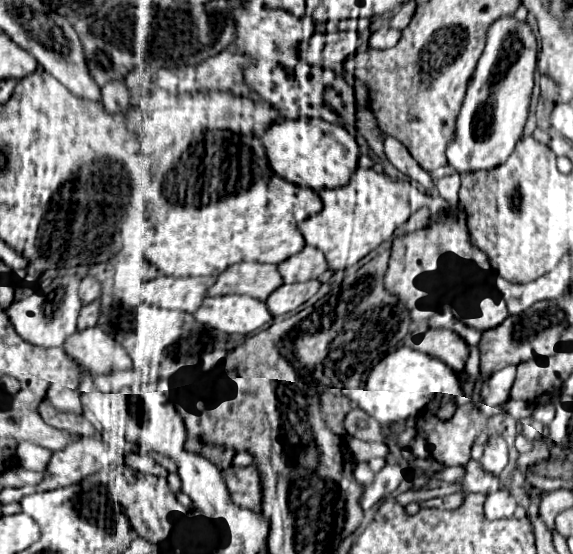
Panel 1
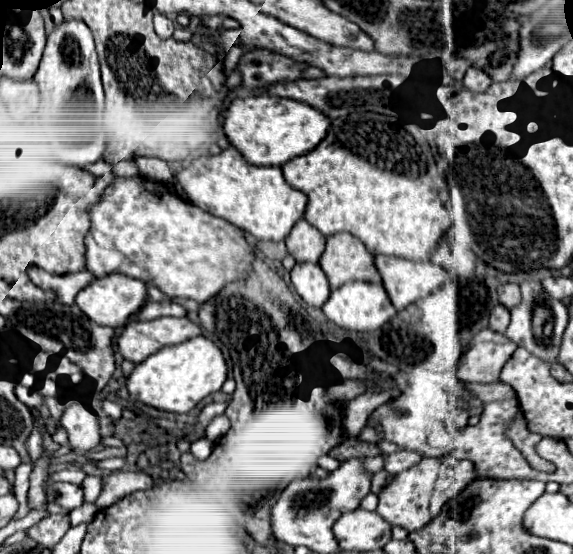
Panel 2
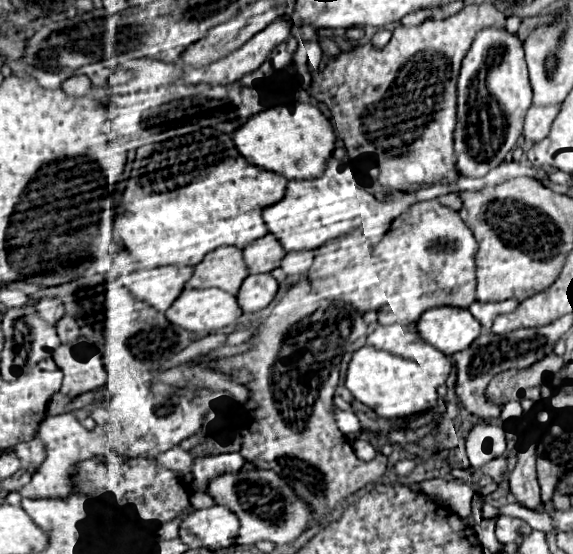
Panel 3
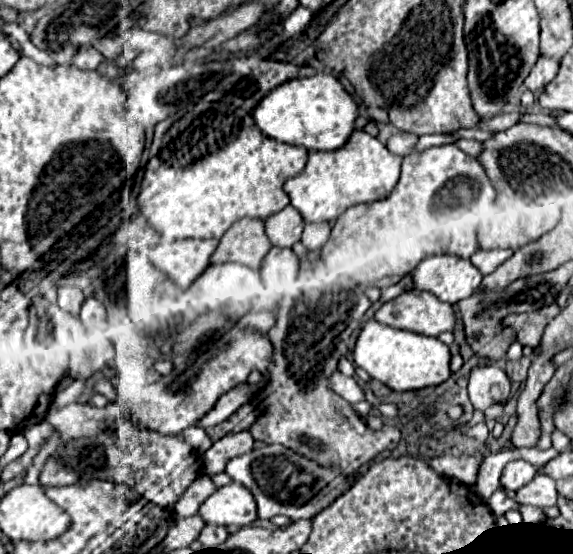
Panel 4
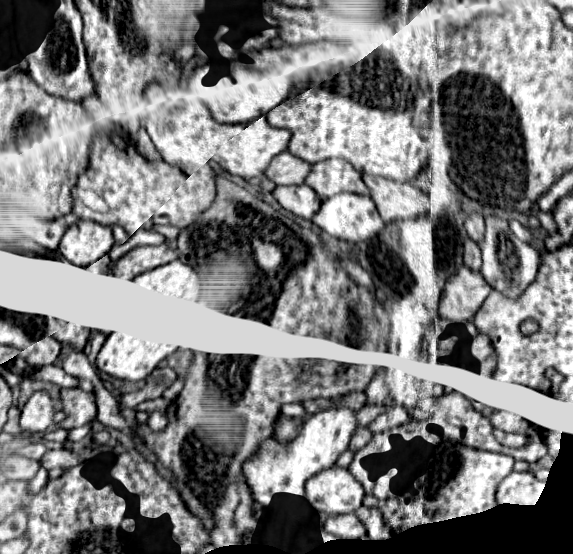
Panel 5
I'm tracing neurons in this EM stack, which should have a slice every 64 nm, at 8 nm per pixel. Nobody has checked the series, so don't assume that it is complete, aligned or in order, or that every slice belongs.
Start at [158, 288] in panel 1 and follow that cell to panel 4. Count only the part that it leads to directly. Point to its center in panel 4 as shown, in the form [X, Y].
[182, 260]

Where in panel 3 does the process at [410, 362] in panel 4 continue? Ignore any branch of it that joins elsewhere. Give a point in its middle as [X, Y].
[393, 387]

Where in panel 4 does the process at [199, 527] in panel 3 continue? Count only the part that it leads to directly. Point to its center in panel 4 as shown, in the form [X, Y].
[231, 506]

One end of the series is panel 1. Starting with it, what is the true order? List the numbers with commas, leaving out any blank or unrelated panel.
1, 5, 2, 3, 4

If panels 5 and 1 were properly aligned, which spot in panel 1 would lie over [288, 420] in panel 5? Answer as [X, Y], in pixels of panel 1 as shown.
[243, 474]

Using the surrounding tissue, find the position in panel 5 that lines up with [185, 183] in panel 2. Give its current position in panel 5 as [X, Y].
[151, 135]

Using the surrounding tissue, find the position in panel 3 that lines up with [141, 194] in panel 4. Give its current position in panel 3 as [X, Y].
[122, 218]

